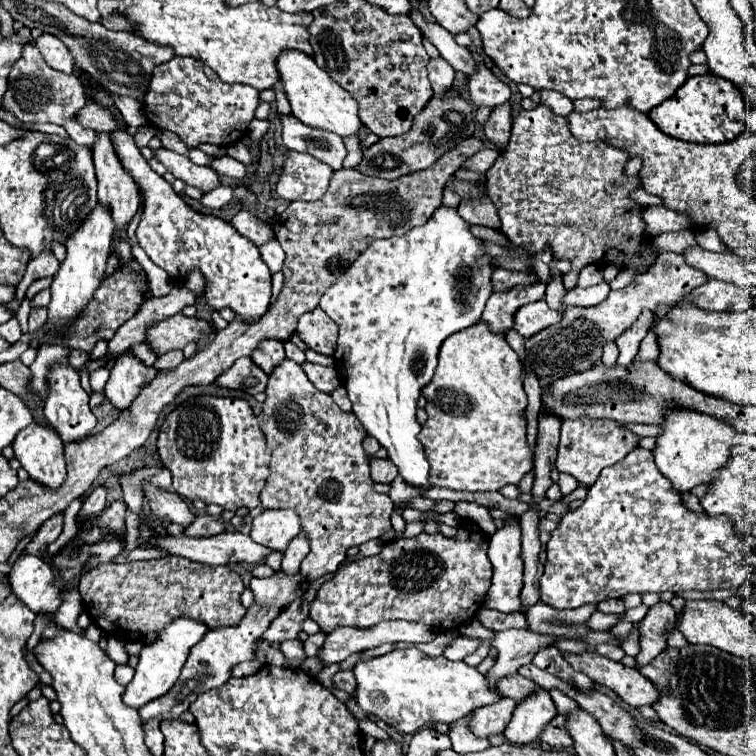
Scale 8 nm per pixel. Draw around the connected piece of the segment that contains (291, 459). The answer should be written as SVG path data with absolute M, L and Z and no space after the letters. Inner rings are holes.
M284 360L272 372L266 386L266 396L268 398L262 406L262 414L258 416L258 424L268 440L268 446L272 448L272 462L270 476L260 494L260 500L264 508L292 508L300 516L302 532L310 540L310 554L304 558L300 572L306 580L312 582L324 574L334 572L338 564L346 560L348 548L382 538L392 528L390 516L396 508L388 494L378 494L374 490L370 460L362 448L366 430L360 420L352 412L342 412L330 394L316 390L300 364Z

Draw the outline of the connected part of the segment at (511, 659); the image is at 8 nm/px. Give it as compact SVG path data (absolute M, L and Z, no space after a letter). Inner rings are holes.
M527 628L494 632L492 646L498 650L498 660L496 660L496 666L486 674L488 686L492 686L492 690L496 690L500 678L516 674L514 668L531 663L532 656L538 650L542 650L544 646L552 644L554 640L556 638L552 638L552 636L532 634Z

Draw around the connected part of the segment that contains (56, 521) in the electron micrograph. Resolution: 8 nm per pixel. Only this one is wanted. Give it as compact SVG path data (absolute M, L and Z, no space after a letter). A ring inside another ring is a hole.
M64 512L48 518L48 520L40 526L40 530L34 534L32 542L26 546L26 552L36 554L36 556L42 556L44 550L46 550L46 546L52 544L52 542L60 536L62 524L64 524Z

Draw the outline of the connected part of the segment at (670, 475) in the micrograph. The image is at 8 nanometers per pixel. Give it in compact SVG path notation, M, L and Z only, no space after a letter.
M670 406L662 418L660 434L656 436L656 446L652 450L658 470L672 482L674 490L686 492L698 484L712 482L718 468L722 468L730 458L730 448L742 440L742 434L732 430L726 422L700 414L692 408Z

